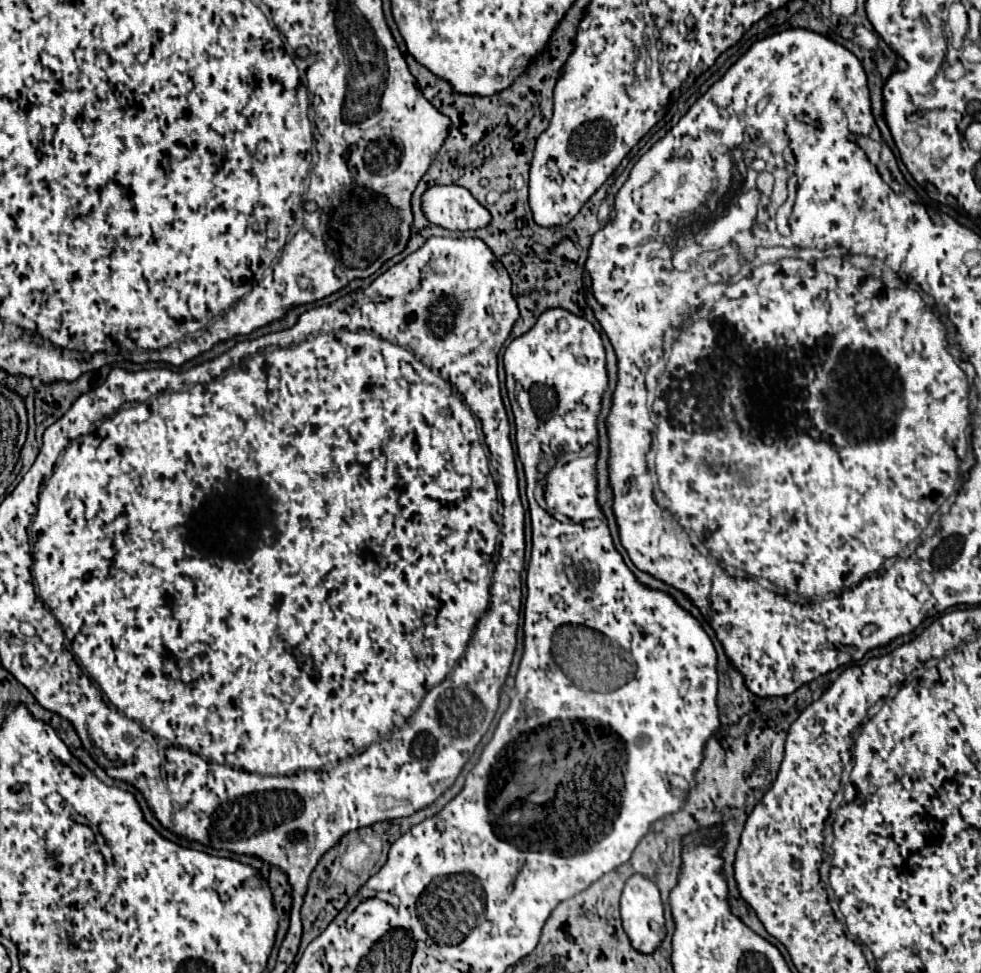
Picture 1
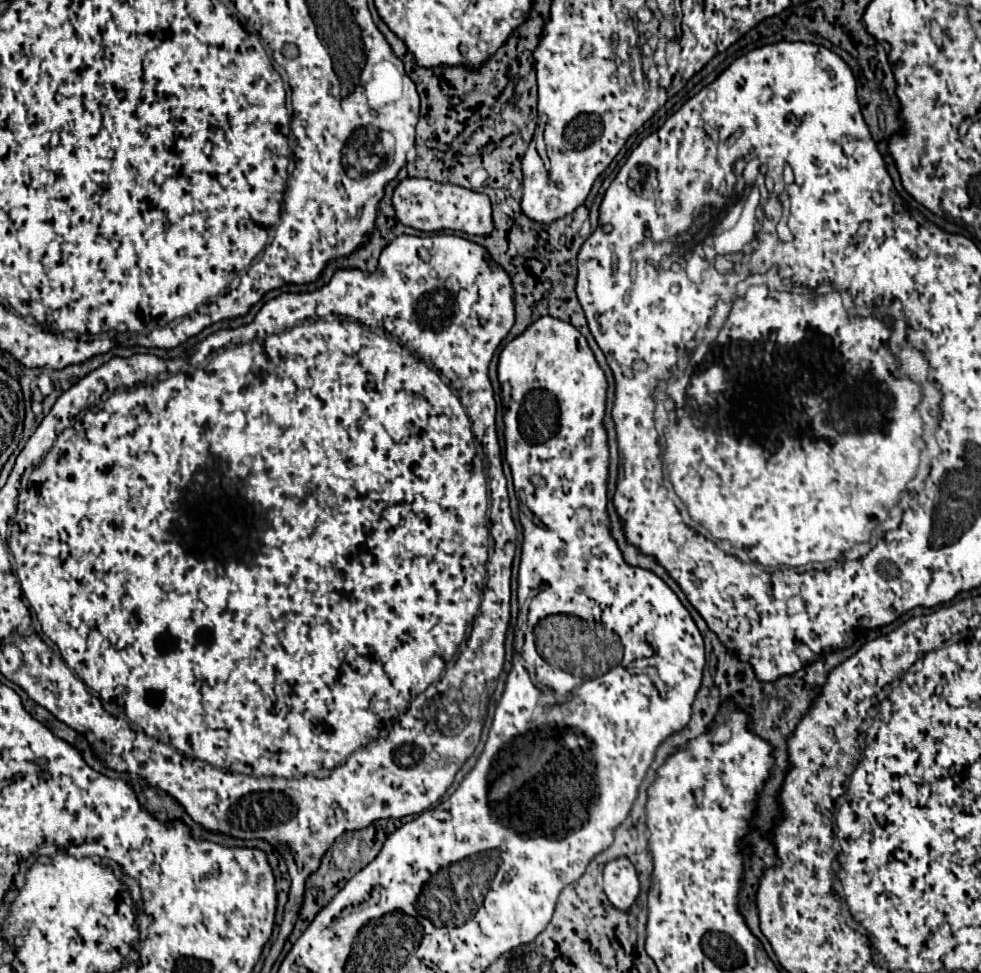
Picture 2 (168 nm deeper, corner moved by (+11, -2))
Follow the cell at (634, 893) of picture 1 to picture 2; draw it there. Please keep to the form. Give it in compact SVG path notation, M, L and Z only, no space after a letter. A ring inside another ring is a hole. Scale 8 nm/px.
M626 856L610 860L604 866L604 892L608 900L620 910L628 910L628 906L632 906L632 902L638 898L638 876Z

